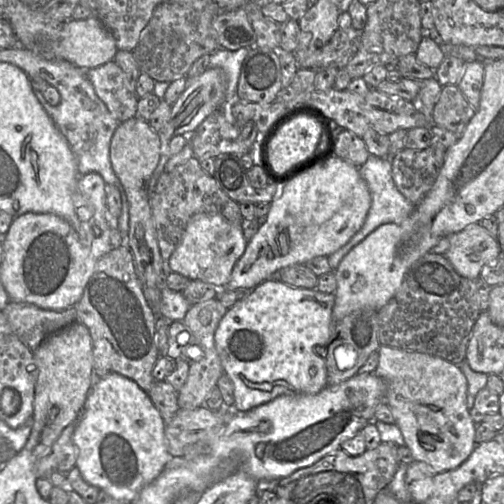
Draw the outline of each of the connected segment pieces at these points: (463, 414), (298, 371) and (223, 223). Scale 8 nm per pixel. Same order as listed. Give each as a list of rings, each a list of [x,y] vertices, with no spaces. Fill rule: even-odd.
[[[380,345],[378,364],[373,373],[386,384],[384,402],[389,406],[395,424],[399,427],[405,446],[413,459],[443,472],[459,467],[472,453],[475,442],[475,427],[466,406],[467,380],[456,364],[438,356]]]
[[[265,280],[257,285],[247,297],[239,300],[231,308],[228,309],[215,331],[214,338],[224,374],[230,378],[234,386],[235,402],[233,408],[236,411],[249,411],[259,405],[274,400],[278,396],[285,394],[317,394],[327,386],[327,368],[325,357],[326,348],[330,341],[334,327],[332,318],[334,303],[334,293],[322,293],[317,289],[297,288],[284,284],[281,281]]]
[[[198,213],[189,220],[182,240],[169,259],[172,272],[201,280],[221,289],[228,285],[232,270],[245,252],[248,242],[241,223],[232,223],[216,214]]]

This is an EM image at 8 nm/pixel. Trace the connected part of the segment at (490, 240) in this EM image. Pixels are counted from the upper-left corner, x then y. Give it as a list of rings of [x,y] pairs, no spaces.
[[[480,223],[470,224],[463,230],[445,237],[449,239],[450,246],[444,256],[460,276],[469,280],[479,278],[484,265],[502,257],[498,240],[491,236]]]

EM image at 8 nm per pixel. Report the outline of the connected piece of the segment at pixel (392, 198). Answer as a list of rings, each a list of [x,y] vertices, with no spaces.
[[[370,155],[367,161],[359,167],[359,172],[369,187],[371,193],[371,206],[361,229],[344,246],[328,256],[328,261],[333,271],[336,270],[344,256],[364,238],[366,238],[372,231],[382,224],[398,224],[403,222],[415,208],[415,206],[399,192],[394,183],[392,177],[391,159],[379,158]]]

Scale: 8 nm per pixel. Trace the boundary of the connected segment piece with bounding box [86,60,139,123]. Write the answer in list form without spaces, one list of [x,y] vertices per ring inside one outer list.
[[[114,60],[86,70],[86,76],[98,97],[120,123],[137,116],[139,98],[125,86],[124,73]]]

